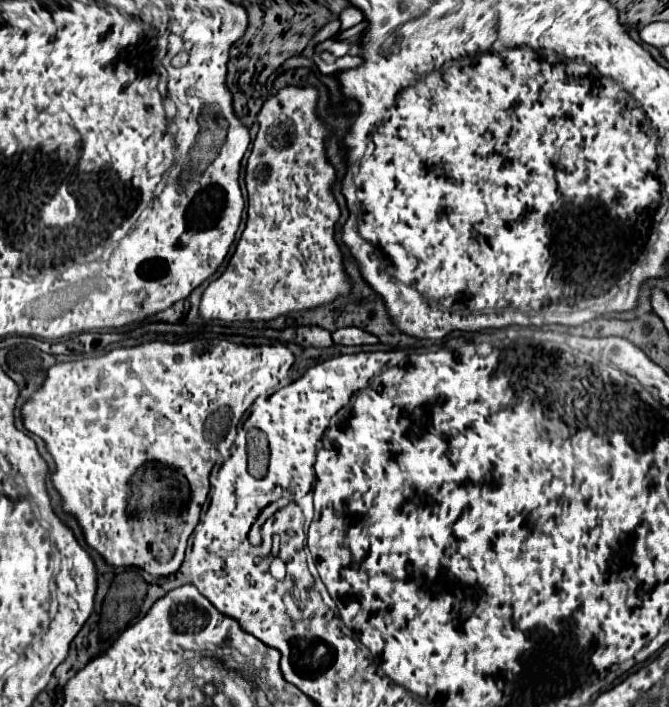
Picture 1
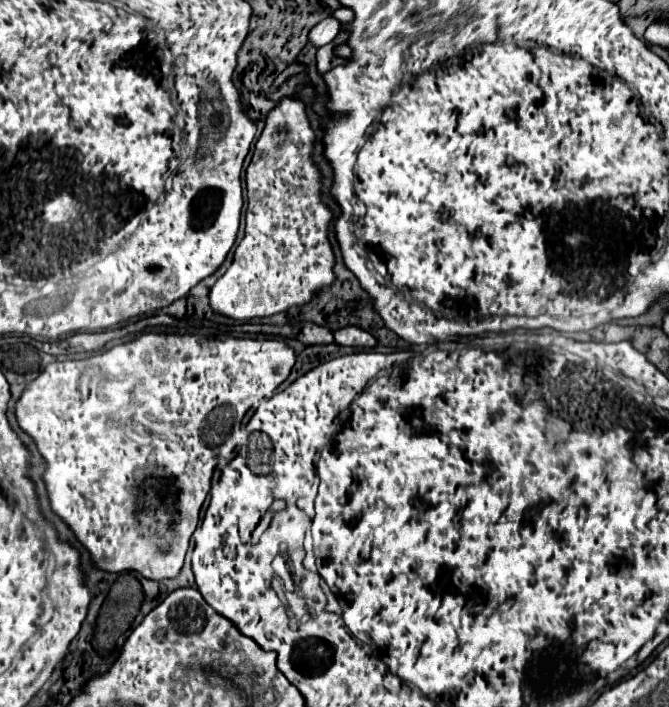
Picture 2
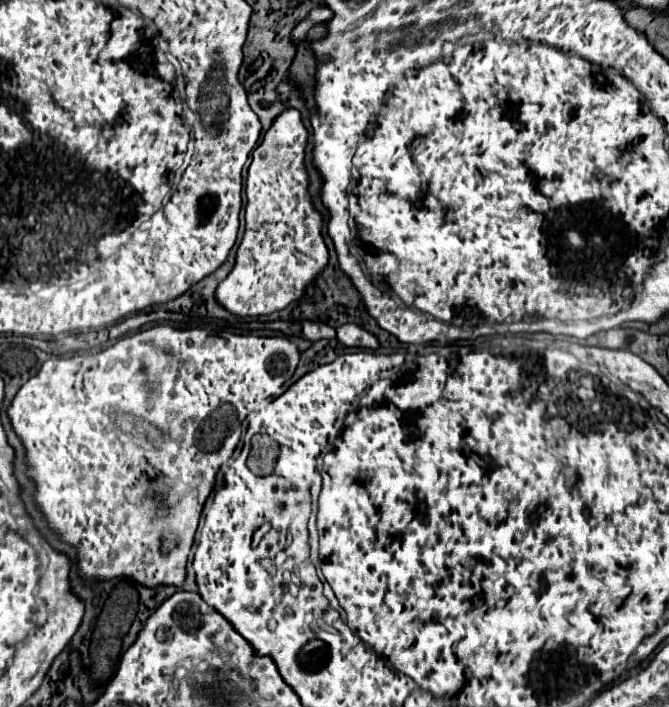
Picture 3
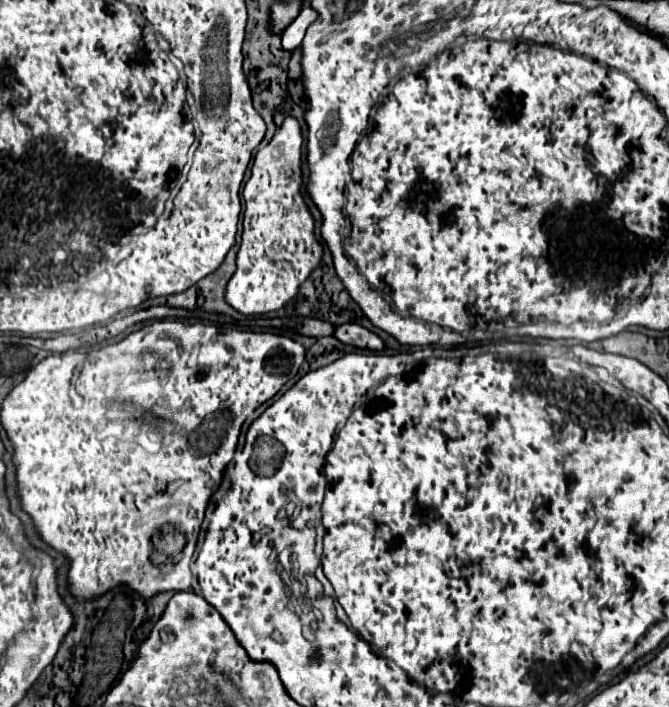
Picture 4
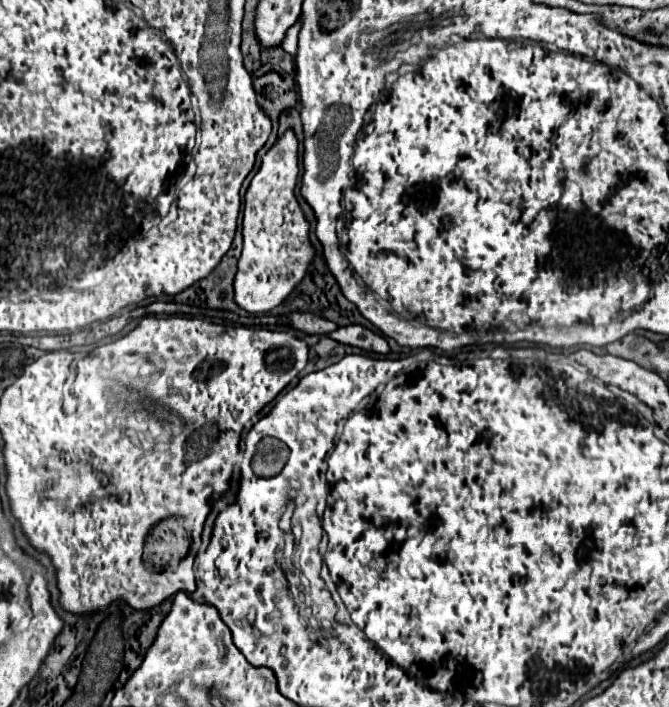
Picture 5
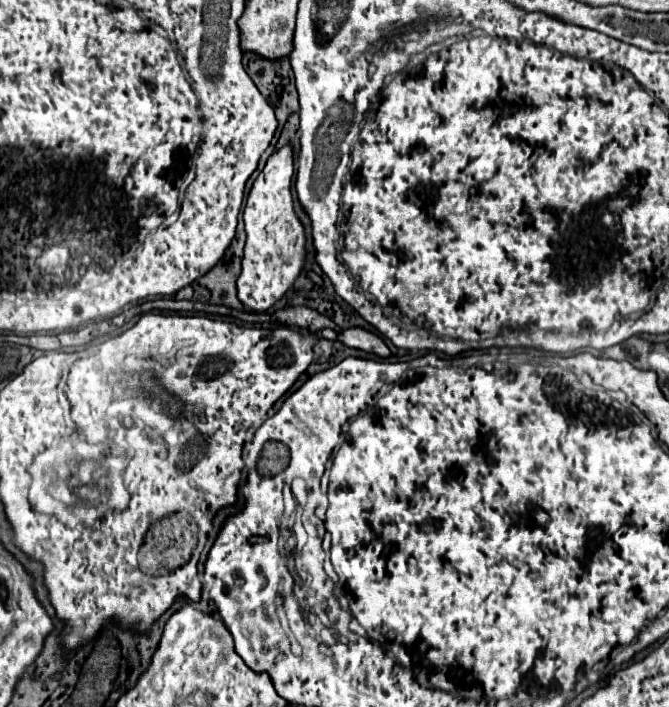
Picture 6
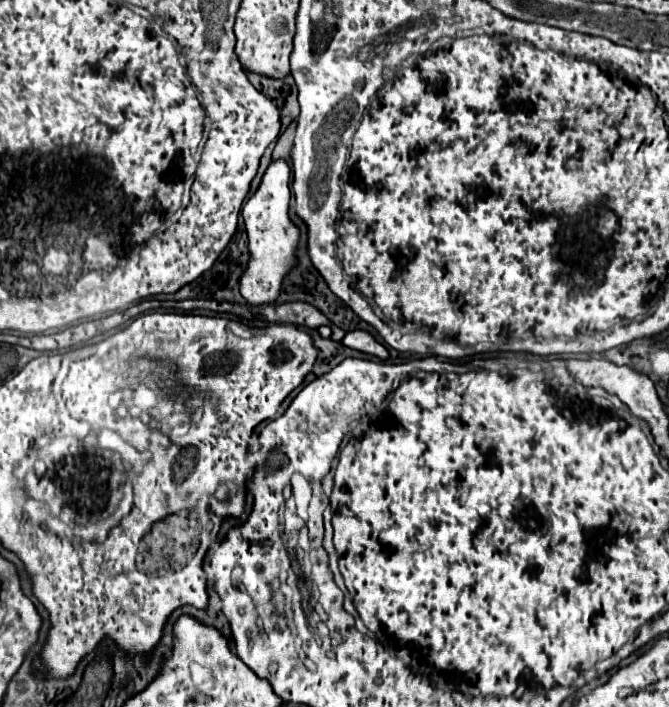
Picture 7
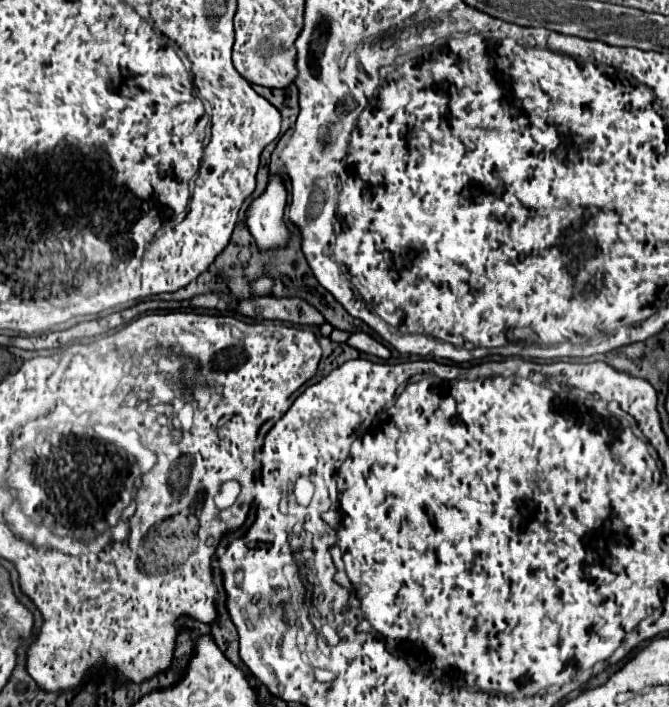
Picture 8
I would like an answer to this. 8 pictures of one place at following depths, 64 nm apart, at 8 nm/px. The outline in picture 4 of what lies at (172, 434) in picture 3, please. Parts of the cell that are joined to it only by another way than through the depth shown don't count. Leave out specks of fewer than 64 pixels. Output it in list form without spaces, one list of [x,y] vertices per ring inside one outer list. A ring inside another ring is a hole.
[[[165,319],[154,320],[124,340],[88,354],[79,351],[50,354],[28,372],[6,396],[2,424],[16,450],[14,464],[22,508],[32,516],[42,540],[70,558],[70,590],[76,598],[100,596],[116,584],[128,584],[132,590],[144,594],[144,598],[164,590],[190,588],[190,558],[204,510],[220,484],[226,464],[234,456],[242,424],[296,376],[302,362],[304,346],[288,336],[240,330],[224,332],[201,321],[182,324]],[[124,408],[176,424],[184,440],[160,444],[160,452],[156,454],[144,452],[140,448],[140,432],[132,424],[120,424]],[[166,524],[182,528],[188,544],[180,554],[180,562],[154,566],[150,560],[151,539]]]

